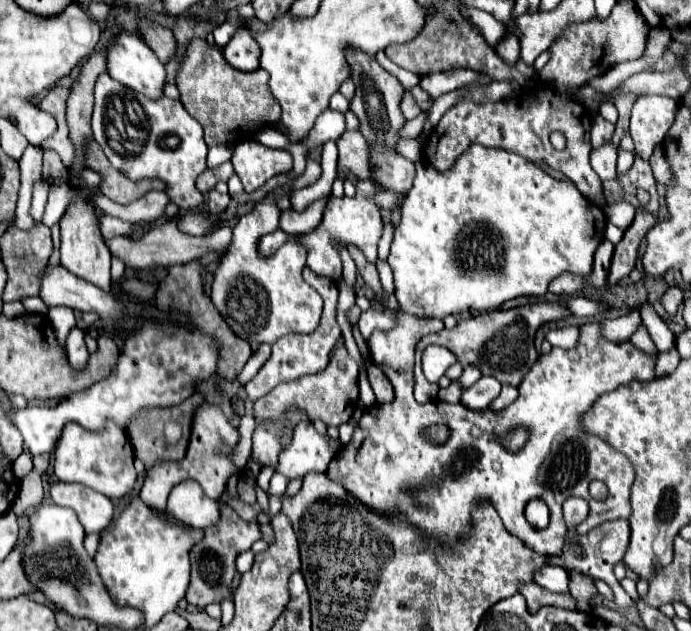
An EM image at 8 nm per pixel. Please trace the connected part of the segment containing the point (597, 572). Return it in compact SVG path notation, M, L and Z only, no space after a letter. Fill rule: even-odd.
M611 520L605 522L603 526L597 526L595 530L591 530L589 534L575 534L573 530L569 530L567 538L565 538L565 546L563 546L563 554L559 557L548 557L546 565L563 566L563 568L571 568L571 570L579 570L581 574L589 574L591 578L601 578L605 580L613 594L615 594L615 604L625 608L631 604L629 594L621 588L619 580L613 574L613 566L617 562L621 562L627 546L629 546L629 520Z

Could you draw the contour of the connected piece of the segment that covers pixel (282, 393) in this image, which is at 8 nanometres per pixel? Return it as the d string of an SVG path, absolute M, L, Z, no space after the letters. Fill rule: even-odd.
M339 346L333 350L329 366L325 370L321 370L319 374L309 374L307 378L299 378L297 382L281 384L275 390L271 390L271 394L259 398L253 406L255 422L259 424L261 421L277 422L285 419L284 410L296 406L307 414L307 422L311 422L311 424L315 420L321 420L327 426L345 424L351 420L351 414L357 408L357 396L359 396L357 374L359 374L357 362L353 358L349 358L345 346Z

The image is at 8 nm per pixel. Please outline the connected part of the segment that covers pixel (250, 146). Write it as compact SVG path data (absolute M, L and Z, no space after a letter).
M243 140L233 148L233 168L241 178L247 194L255 192L269 178L277 176L279 170L291 170L293 158L287 150L267 148L257 140Z

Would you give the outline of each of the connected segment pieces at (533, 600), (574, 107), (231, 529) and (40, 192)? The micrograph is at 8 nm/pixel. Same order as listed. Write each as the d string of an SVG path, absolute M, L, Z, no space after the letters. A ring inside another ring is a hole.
M539 584L521 586L519 592L525 596L531 612L537 612L541 606L559 606L559 608L575 610L575 598L571 598L571 594L555 594L547 588L541 588Z
M537 90L535 100L531 104L519 104L517 100L501 100L501 102L485 102L485 104L473 104L469 100L461 100L453 108L449 108L443 118L441 126L433 132L429 140L429 148L433 154L429 156L427 144L423 160L431 164L437 170L447 170L455 164L455 160L471 146L471 144L483 144L483 146L497 146L509 152L515 152L531 162L545 162L553 170L563 172L583 196L591 200L603 198L603 184L595 170L589 164L589 154L593 150L589 140L591 130L591 114L577 102L563 102L561 96L555 90ZM551 132L563 132L567 138L565 150L555 150L549 142Z
M219 500L219 522L215 526L209 526L203 530L203 538L191 548L191 582L187 588L187 602L205 608L211 602L221 602L225 596L229 596L229 584L235 576L235 558L239 552L249 550L255 540L261 538L257 522L245 522L239 518L239 514L223 500Z
M41 179L37 181L33 187L31 216L33 216L33 219L39 223L42 221L45 205L47 203L50 188L49 185L50 184L46 180Z

